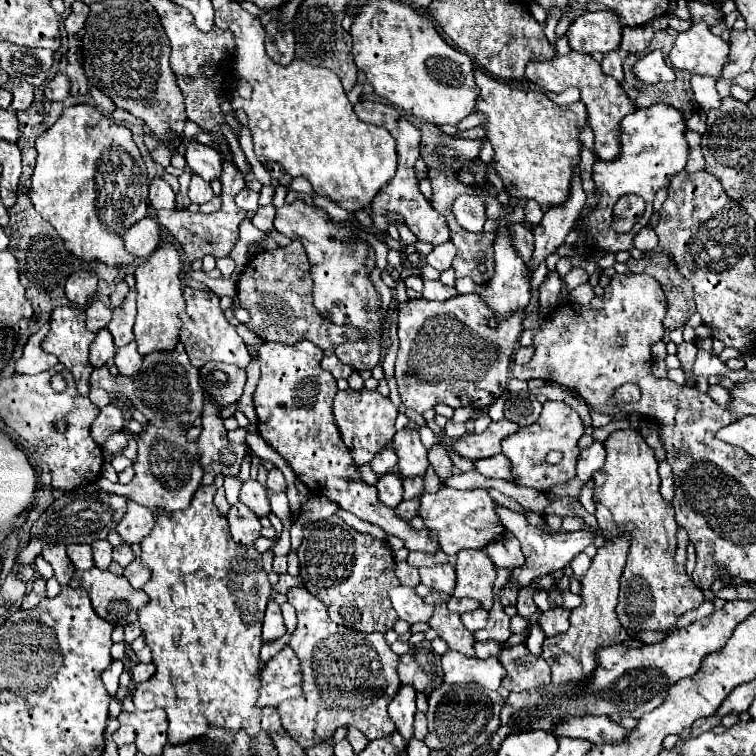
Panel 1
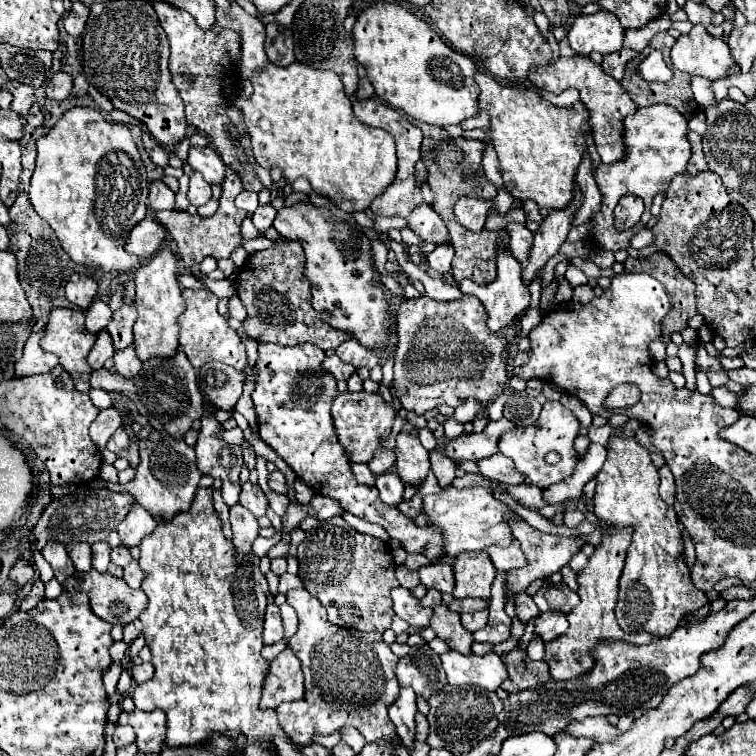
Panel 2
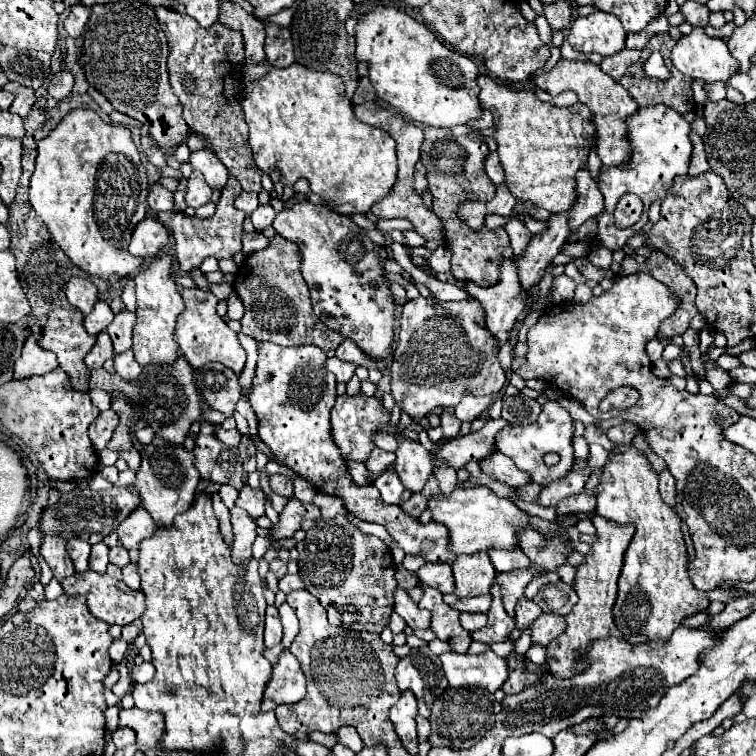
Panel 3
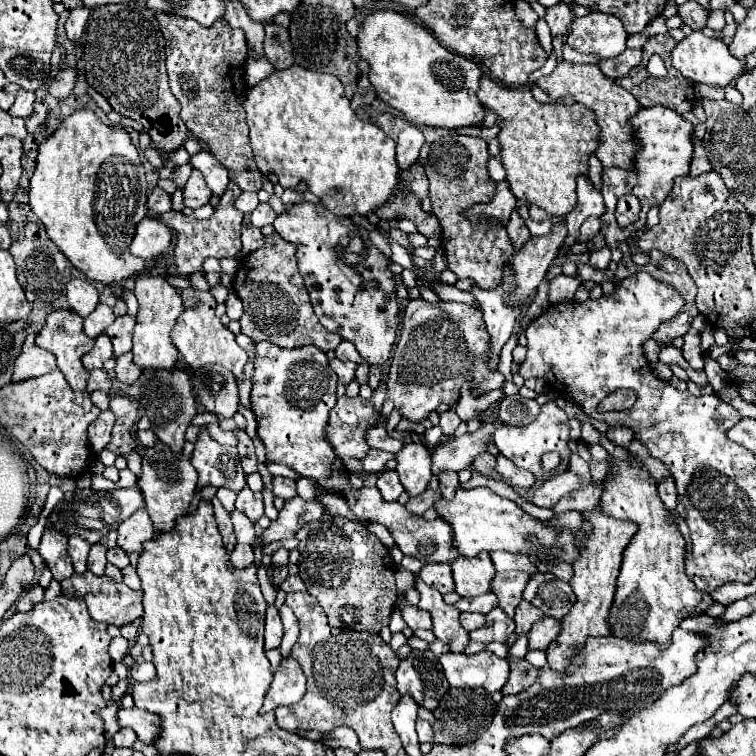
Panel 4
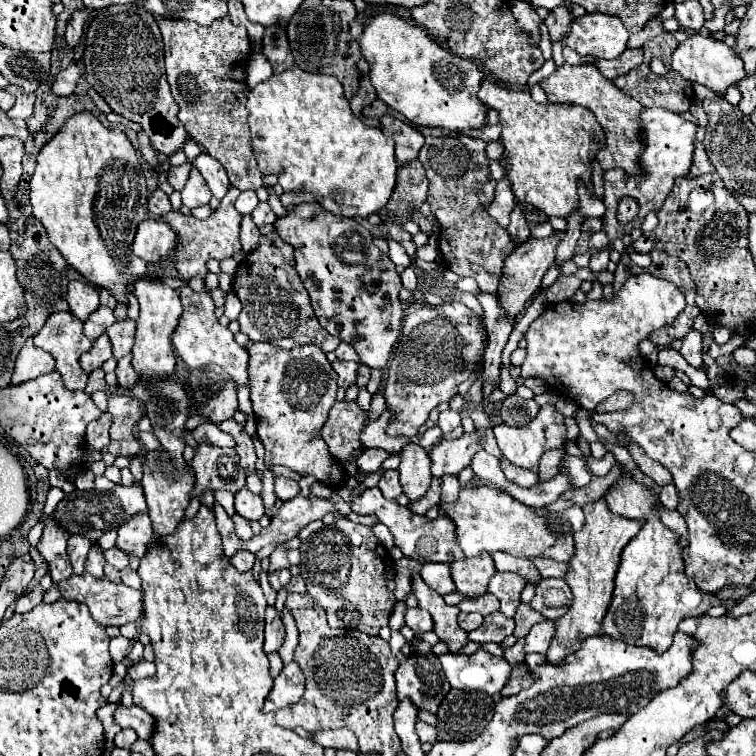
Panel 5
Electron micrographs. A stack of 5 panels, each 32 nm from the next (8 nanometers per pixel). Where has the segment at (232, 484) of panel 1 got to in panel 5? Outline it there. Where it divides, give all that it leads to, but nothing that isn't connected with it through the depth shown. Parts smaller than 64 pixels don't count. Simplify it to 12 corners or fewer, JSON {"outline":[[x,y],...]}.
{"outline":[[216,492],[214,498],[232,516],[234,514],[234,494]]}

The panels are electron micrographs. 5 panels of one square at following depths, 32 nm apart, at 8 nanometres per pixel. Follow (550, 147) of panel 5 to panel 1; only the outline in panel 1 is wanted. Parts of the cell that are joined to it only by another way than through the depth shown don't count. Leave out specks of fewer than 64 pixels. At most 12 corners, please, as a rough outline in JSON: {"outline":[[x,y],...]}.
{"outline":[[480,70],[476,112],[508,194],[562,204],[586,106]]}

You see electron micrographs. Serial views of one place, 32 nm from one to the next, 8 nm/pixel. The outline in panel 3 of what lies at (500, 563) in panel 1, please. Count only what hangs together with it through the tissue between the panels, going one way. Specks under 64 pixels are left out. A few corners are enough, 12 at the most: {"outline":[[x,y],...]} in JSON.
{"outline":[[492,548],[496,572],[528,568],[530,560],[520,548]]}

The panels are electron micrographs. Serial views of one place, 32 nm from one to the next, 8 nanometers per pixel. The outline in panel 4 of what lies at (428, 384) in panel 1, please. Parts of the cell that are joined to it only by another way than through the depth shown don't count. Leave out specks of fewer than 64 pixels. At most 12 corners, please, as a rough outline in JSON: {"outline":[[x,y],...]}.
{"outline":[[410,300],[388,396],[412,422],[502,388],[480,310]]}

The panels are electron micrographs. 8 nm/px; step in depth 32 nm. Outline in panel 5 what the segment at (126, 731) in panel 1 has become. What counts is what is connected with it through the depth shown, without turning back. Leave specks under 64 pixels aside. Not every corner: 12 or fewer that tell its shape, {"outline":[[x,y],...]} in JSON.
{"outline":[[132,728],[120,730],[114,744],[118,748],[130,748],[138,740]]}

